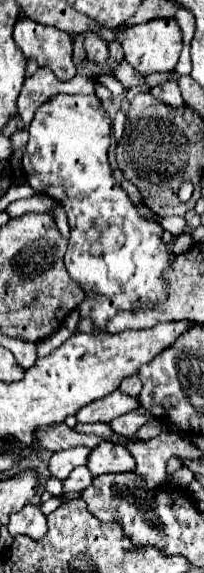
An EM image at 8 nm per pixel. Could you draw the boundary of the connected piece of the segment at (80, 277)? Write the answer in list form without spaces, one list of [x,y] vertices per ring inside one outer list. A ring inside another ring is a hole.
[[[54,95],[46,101],[34,115],[28,133],[28,145],[22,155],[22,167],[28,179],[28,185],[34,191],[44,191],[50,197],[58,199],[64,207],[70,223],[70,243],[64,257],[66,271],[74,283],[86,293],[86,299],[78,305],[80,317],[92,319],[96,331],[104,329],[106,323],[118,311],[136,311],[150,305],[164,303],[168,299],[168,285],[164,271],[172,265],[172,255],[168,253],[166,243],[162,241],[164,229],[158,223],[150,223],[138,217],[136,207],[120,185],[112,179],[112,169],[108,165],[108,147],[110,147],[110,117],[102,109],[96,95]]]

